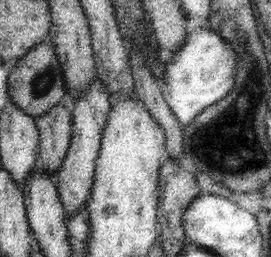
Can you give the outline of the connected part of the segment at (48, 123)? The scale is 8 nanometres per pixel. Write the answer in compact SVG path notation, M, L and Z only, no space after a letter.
M56 103L35 120L39 131L38 163L57 173L70 147L73 116L66 107Z

